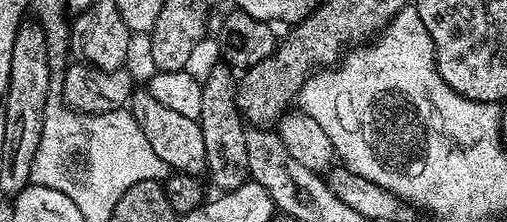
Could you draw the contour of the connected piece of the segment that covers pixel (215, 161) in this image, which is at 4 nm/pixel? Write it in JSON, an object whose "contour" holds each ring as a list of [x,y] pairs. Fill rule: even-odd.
{"contour":[[[218,63],[210,69],[210,74],[202,81],[204,103],[200,106],[197,123],[204,131],[205,172],[210,173],[210,181],[216,190],[228,193],[251,180],[248,167],[248,143],[246,142],[247,122],[238,112],[234,103],[236,77],[229,65]]]}

